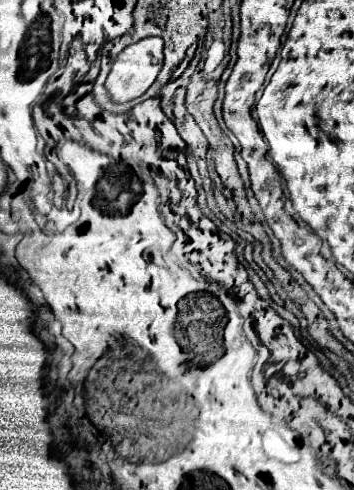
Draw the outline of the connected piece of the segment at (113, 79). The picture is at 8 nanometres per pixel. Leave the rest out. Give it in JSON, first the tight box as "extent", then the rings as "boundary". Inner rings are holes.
{"extent":[105,38,163,104],"boundary":[[[143,38],[127,46],[115,60],[105,88],[115,104],[131,102],[143,96],[163,68],[163,40]]]}

